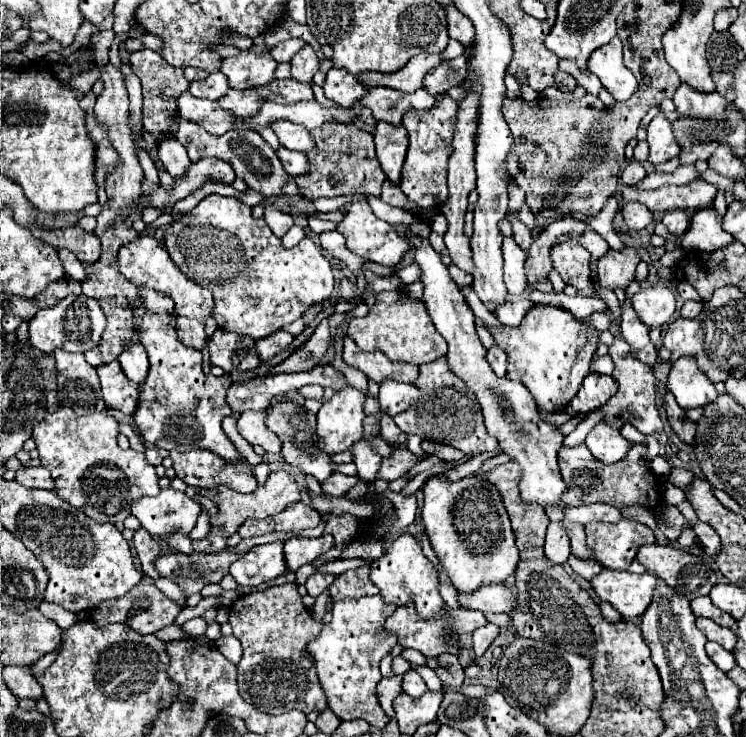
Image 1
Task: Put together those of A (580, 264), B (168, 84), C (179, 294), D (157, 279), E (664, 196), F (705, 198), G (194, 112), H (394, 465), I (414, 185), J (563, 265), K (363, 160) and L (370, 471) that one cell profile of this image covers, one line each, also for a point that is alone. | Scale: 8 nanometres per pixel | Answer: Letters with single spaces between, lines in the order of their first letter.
A J
B
C D
E F
G
H
I
K
L

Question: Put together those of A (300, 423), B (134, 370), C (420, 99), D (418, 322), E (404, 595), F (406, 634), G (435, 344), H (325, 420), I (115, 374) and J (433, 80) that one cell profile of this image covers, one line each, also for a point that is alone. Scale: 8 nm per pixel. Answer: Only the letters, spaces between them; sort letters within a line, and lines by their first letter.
A
B
C
D G
E
F
H
I
J

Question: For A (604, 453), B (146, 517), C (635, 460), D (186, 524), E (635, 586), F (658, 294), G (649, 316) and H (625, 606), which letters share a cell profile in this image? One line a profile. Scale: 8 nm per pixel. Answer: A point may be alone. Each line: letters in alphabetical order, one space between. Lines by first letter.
A
B D
C
E H
F G

